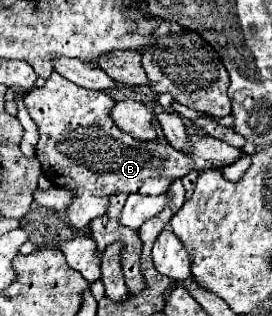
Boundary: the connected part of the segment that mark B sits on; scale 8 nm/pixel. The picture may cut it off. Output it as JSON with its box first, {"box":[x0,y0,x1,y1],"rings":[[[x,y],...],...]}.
{"box":[24,73,244,229],"rings":[[[52,73],[52,77],[46,81],[44,87],[36,87],[30,93],[26,93],[24,103],[28,107],[32,121],[38,125],[40,139],[36,145],[36,159],[42,165],[42,173],[52,181],[52,185],[74,193],[74,199],[64,209],[64,213],[66,213],[68,223],[76,229],[84,229],[86,225],[90,225],[92,219],[106,213],[106,207],[108,207],[106,201],[112,193],[162,195],[164,189],[168,189],[168,185],[172,183],[172,177],[184,177],[190,171],[222,169],[222,167],[238,161],[240,155],[244,153],[242,149],[224,145],[224,141],[216,141],[214,137],[202,137],[198,133],[190,137],[192,155],[184,155],[184,153],[176,151],[170,143],[160,145],[158,141],[146,141],[144,145],[140,145],[140,141],[132,141],[132,137],[128,137],[128,133],[120,133],[120,129],[116,129],[114,121],[110,121],[108,109],[112,109],[112,105],[114,105],[110,95],[78,87],[72,81],[60,77],[58,73]]]}

